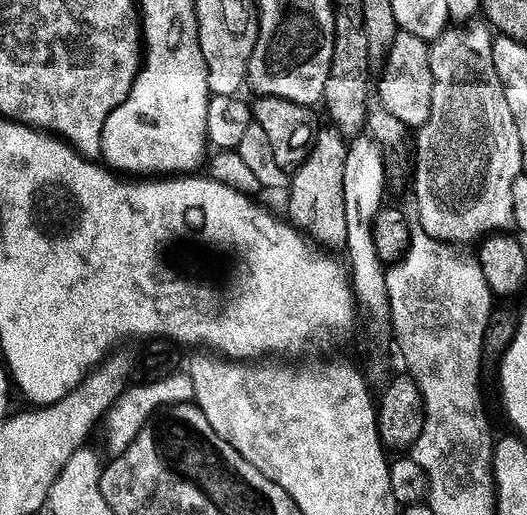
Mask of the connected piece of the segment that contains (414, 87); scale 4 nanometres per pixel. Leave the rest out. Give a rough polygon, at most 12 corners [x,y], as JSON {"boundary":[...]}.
{"boundary":[[397,31],[374,92],[419,128],[432,99],[427,43]]}

